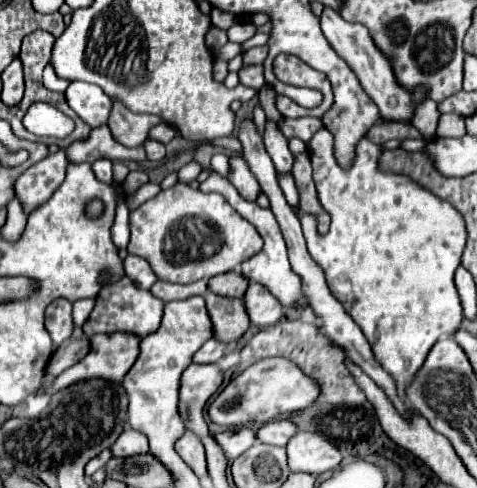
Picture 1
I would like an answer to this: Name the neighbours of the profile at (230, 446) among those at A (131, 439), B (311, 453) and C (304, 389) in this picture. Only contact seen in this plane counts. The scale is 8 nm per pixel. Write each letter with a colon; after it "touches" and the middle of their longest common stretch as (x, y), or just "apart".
A: apart
B: apart
C: touches (239, 426)

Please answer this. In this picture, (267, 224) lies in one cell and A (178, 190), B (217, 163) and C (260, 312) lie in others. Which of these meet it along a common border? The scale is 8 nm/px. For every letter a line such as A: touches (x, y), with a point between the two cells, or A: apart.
A: touches (242, 218)
B: touches (217, 172)
C: touches (268, 291)

